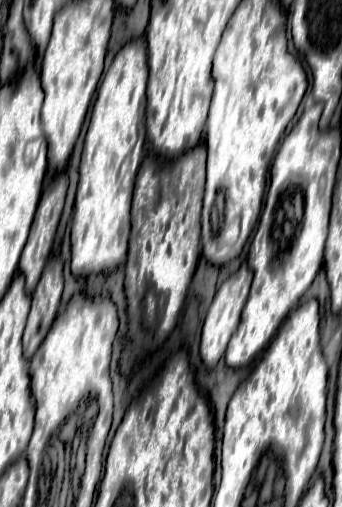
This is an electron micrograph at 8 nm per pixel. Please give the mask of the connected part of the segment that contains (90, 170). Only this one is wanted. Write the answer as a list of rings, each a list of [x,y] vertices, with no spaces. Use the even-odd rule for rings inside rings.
[[[133,38],[115,54],[97,90],[81,154],[81,178],[71,224],[71,272],[77,276],[111,272],[127,256],[131,192],[145,144],[147,74],[145,40]]]

